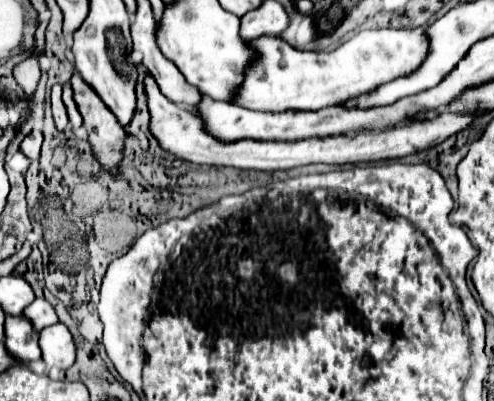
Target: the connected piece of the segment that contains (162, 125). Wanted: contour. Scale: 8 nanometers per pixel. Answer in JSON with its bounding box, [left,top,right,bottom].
[146,78,474,170]

